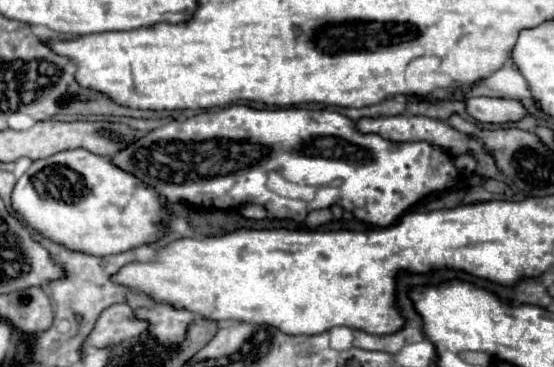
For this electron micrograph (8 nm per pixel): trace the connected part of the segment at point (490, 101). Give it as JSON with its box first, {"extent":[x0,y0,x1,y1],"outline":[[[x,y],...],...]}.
{"extent":[466,98,526,124],"outline":[[[470,98],[466,102],[466,112],[474,120],[492,124],[518,122],[526,116],[526,108],[518,100],[502,100],[502,98]]]}

